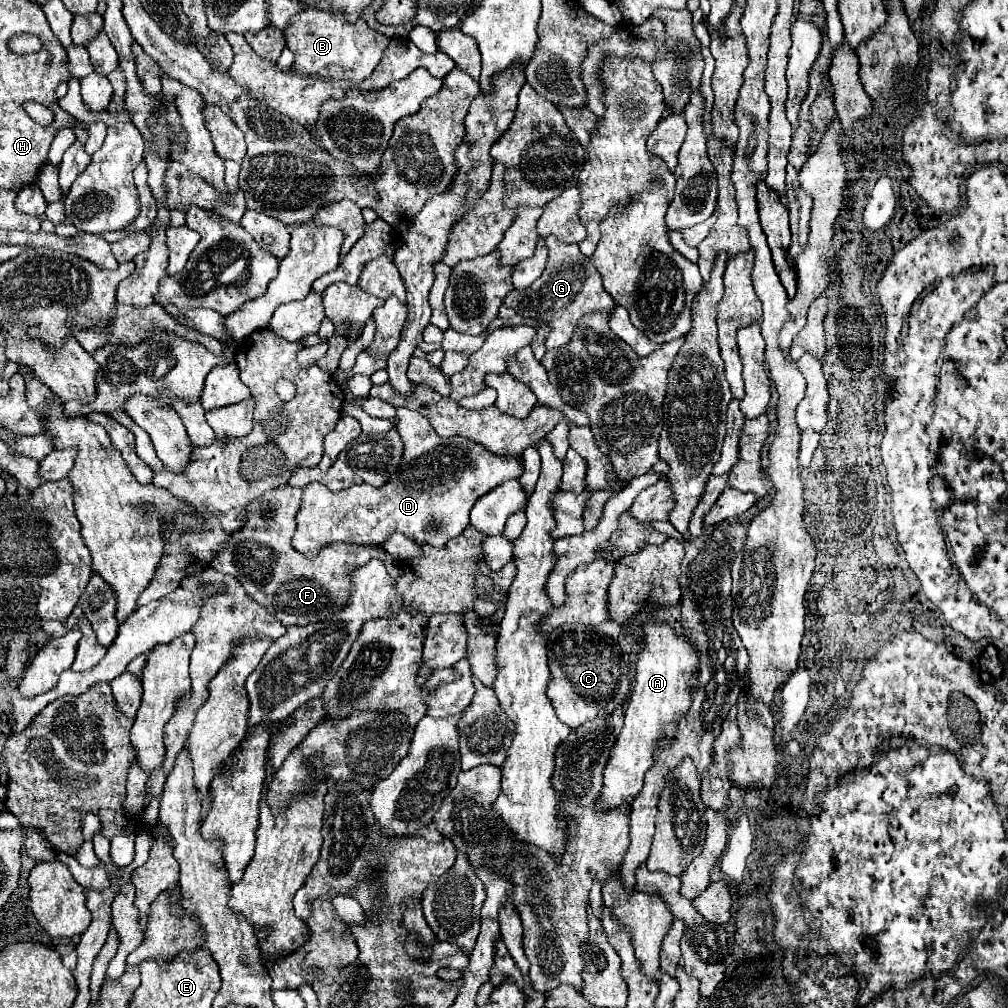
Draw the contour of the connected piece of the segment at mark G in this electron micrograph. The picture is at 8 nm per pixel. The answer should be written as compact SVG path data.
M550 235L546 237L546 247L548 247L548 261L542 275L526 289L512 289L506 295L504 305L514 309L522 317L532 317L550 325L550 333L544 345L548 349L554 349L570 341L572 331L582 315L592 313L592 311L606 311L616 305L614 305L614 299L604 291L600 273L590 263L590 259L580 253L578 245L560 243L558 239L552 239Z

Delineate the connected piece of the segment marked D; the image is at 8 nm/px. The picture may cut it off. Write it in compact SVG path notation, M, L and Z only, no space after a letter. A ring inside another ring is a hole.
M398 409L398 423L396 429L402 437L404 443L404 453L402 461L396 467L394 475L388 479L386 485L382 487L372 487L372 485L354 485L348 487L340 493L328 491L328 487L320 483L310 483L304 493L302 493L302 505L300 511L296 513L296 533L292 537L292 547L302 553L304 557L312 559L318 555L318 551L334 541L344 541L344 543L370 543L370 545L382 545L388 535L394 531L406 535L408 539L416 543L428 543L432 547L444 547L448 539L458 537L466 525L468 525L468 515L472 505L476 503L478 497L484 493L492 491L494 487L502 485L504 481L518 479L522 475L522 463L516 459L498 459L498 455L492 455L484 451L478 443L472 443L464 437L438 437L424 419L424 415L410 411L410 409Z

